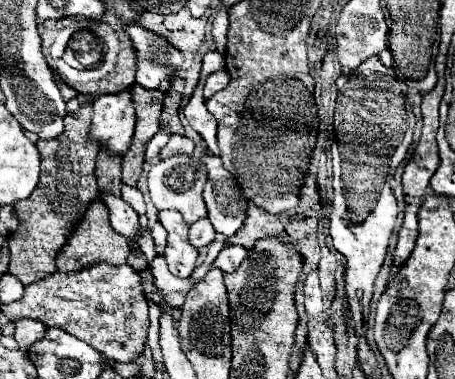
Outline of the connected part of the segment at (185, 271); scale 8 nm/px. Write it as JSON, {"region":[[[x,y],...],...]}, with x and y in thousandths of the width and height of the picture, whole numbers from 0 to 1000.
{"region":[[[349,559],[349,586],[371,617],[363,675],[376,723],[415,734],[433,702],[433,654],[415,639],[415,596],[393,559]]]}

